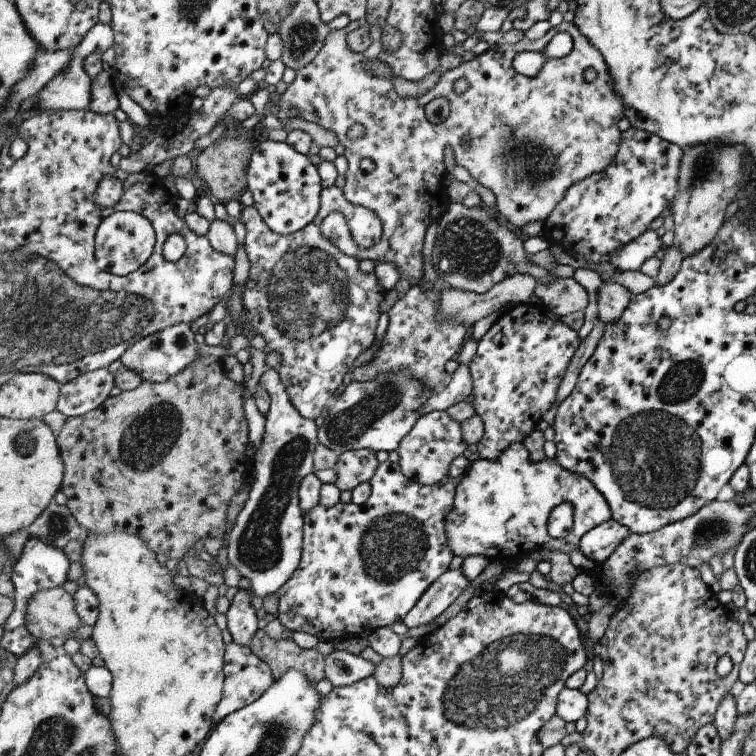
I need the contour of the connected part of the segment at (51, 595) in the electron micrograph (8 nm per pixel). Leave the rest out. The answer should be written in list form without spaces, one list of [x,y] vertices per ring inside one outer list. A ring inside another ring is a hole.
[[[62,587],[41,589],[30,598],[27,623],[31,634],[38,639],[61,638],[63,641],[83,625],[74,596]]]

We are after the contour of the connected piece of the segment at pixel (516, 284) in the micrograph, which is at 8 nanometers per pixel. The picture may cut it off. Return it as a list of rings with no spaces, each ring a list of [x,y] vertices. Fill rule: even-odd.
[[[519,273],[506,278],[486,293],[466,291],[448,286],[438,292],[439,300],[434,320],[441,325],[452,323],[453,325],[463,325],[467,329],[471,329],[478,320],[501,310],[509,303],[530,303],[537,283],[539,282],[533,275]]]

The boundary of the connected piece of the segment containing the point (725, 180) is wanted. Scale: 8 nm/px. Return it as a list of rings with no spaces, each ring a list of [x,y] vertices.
[[[706,142],[683,150],[683,162],[679,168],[679,192],[676,194],[674,205],[671,206],[673,216],[672,246],[680,252],[684,259],[698,253],[704,246],[710,244],[723,223],[725,207],[735,196],[741,182],[741,162],[744,152],[739,147],[720,142]]]

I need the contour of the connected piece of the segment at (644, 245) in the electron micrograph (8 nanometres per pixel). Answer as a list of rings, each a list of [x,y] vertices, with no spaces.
[[[646,230],[645,233],[634,239],[629,245],[614,254],[610,260],[616,270],[637,270],[642,262],[654,256],[661,249],[660,238],[655,231]]]

